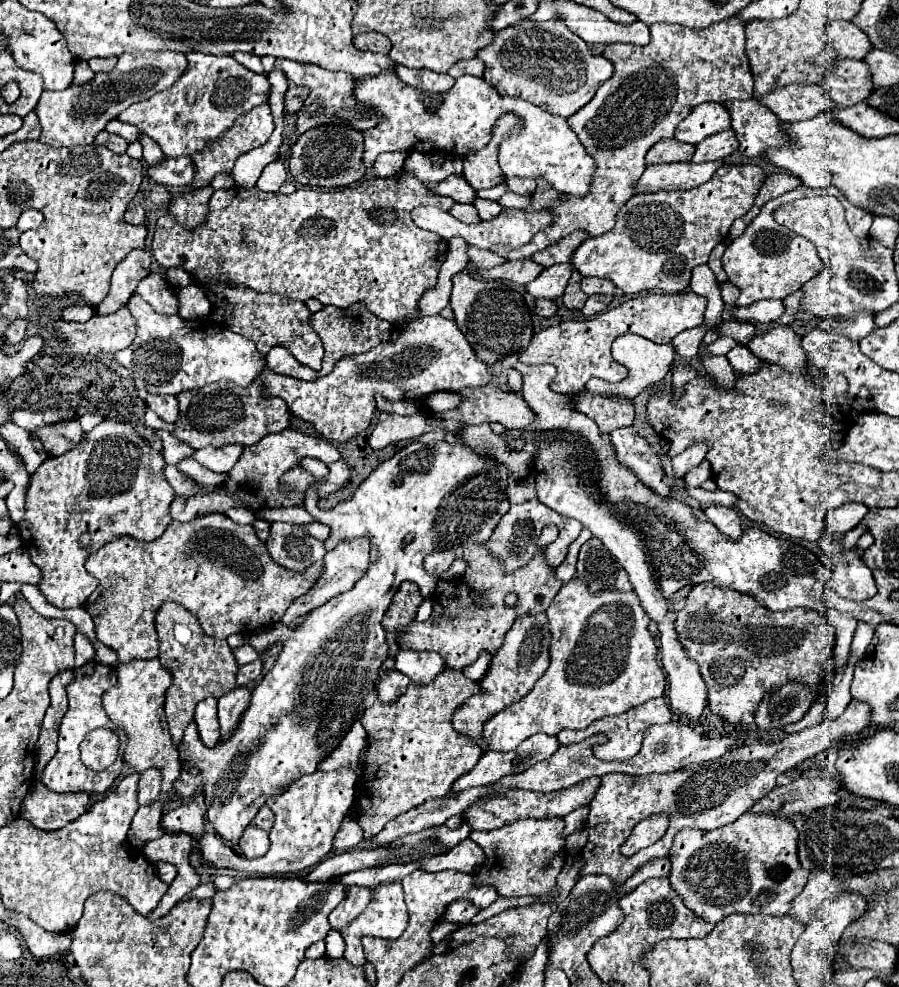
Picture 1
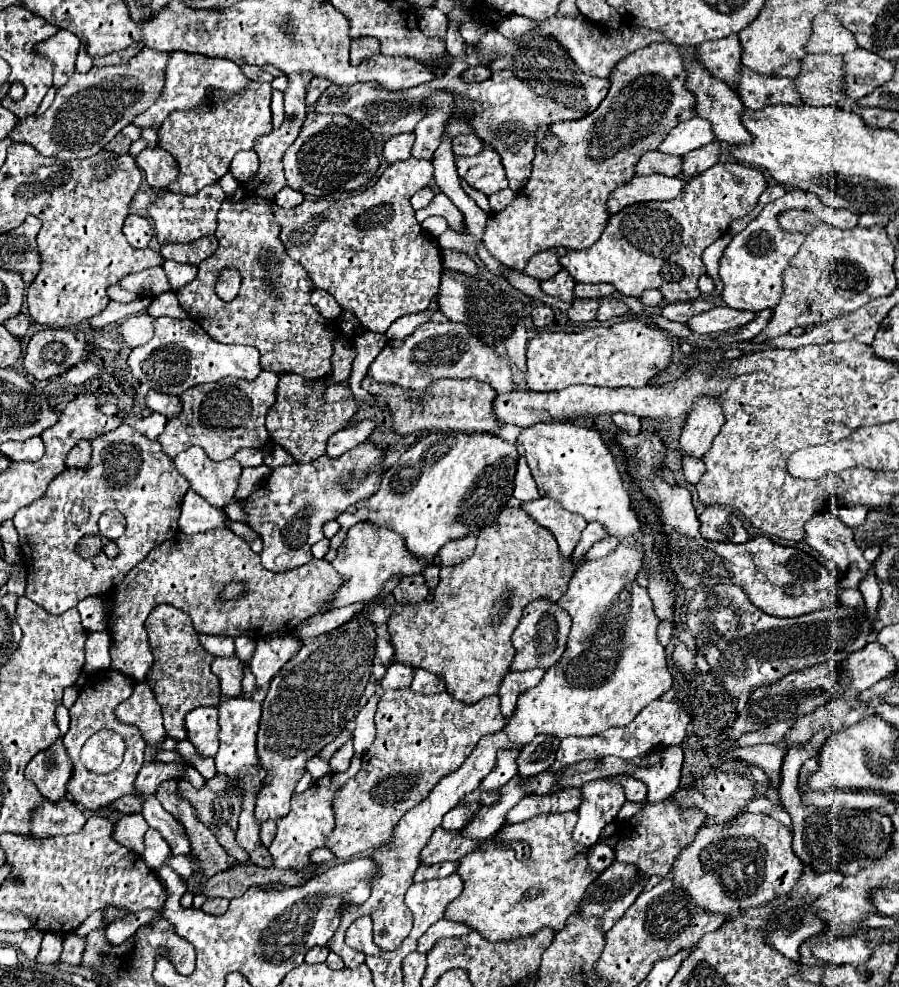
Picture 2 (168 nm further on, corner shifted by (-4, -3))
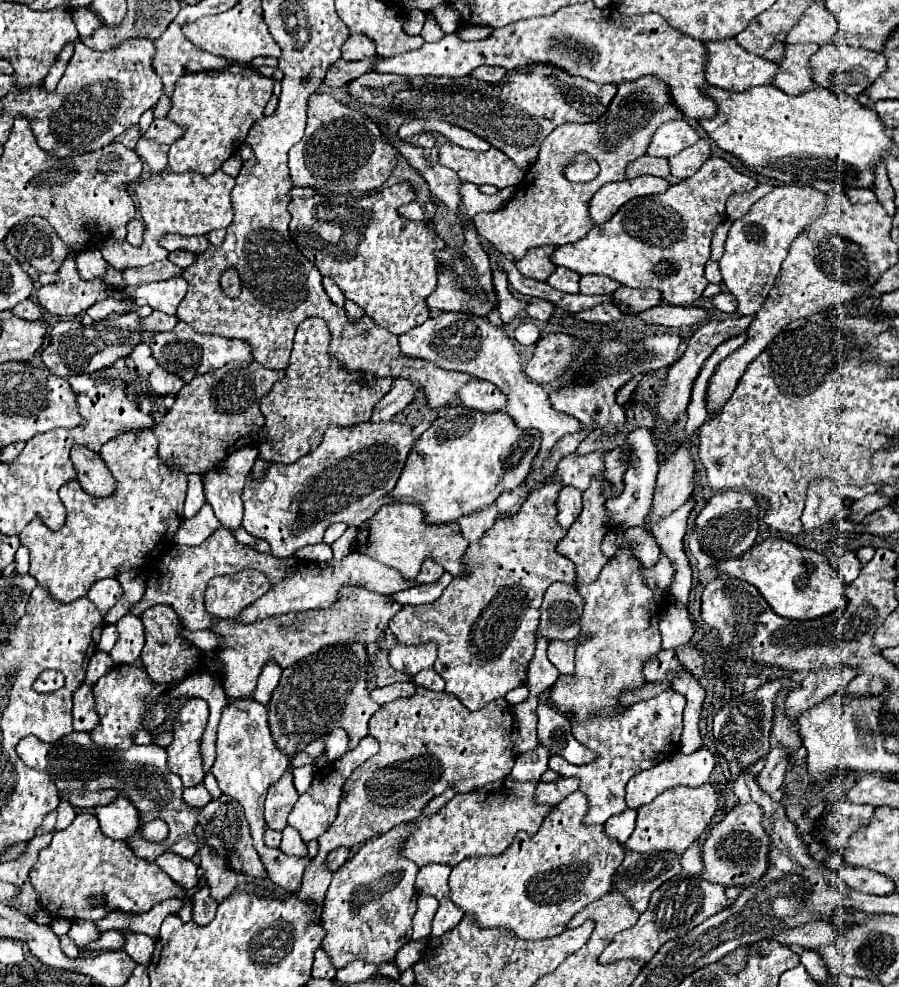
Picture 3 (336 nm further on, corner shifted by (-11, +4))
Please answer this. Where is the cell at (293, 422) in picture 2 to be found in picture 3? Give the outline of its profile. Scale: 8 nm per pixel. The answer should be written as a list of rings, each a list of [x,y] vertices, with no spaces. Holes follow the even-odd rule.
[[[305,318],[299,324],[287,374],[275,382],[269,394],[261,400],[261,414],[265,416],[265,444],[259,444],[259,458],[267,462],[293,464],[309,454],[321,440],[329,426],[351,426],[367,422],[375,404],[391,390],[391,378],[379,378],[373,372],[345,370],[329,352],[331,334],[321,318]]]

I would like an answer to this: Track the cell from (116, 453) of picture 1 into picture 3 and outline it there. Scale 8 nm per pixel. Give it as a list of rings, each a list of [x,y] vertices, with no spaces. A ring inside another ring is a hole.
[[[137,430],[137,432],[131,432],[131,434],[121,434],[119,438],[115,438],[115,442],[107,442],[107,444],[103,446],[101,458],[105,460],[105,464],[107,464],[109,472],[113,474],[113,478],[119,482],[119,488],[117,488],[117,492],[115,492],[111,498],[103,498],[103,500],[99,500],[99,504],[97,504],[97,498],[91,498],[91,496],[79,486],[79,482],[67,482],[67,484],[59,490],[59,498],[61,498],[61,502],[63,502],[63,506],[65,506],[65,510],[67,510],[63,528],[57,530],[57,532],[51,532],[51,530],[47,530],[41,522],[31,522],[31,526],[25,526],[25,530],[19,534],[21,544],[29,550],[29,556],[31,556],[31,560],[29,560],[29,572],[31,572],[31,576],[37,580],[39,586],[43,586],[45,590],[49,590],[51,596],[53,596],[57,602],[63,602],[63,604],[73,602],[73,600],[79,598],[79,596],[85,596],[87,590],[89,590],[89,588],[93,586],[93,582],[97,582],[97,580],[103,580],[103,578],[117,578],[121,572],[127,572],[127,570],[133,570],[133,568],[141,568],[141,566],[145,566],[147,562],[151,562],[153,558],[161,556],[161,554],[173,544],[173,534],[177,532],[177,528],[179,528],[179,524],[181,524],[181,514],[179,514],[179,510],[183,510],[183,502],[185,502],[185,492],[187,492],[187,484],[185,484],[185,482],[187,482],[187,476],[185,476],[183,472],[171,470],[167,464],[163,464],[163,460],[157,458],[157,438],[155,438],[155,434],[153,434],[151,430]]]

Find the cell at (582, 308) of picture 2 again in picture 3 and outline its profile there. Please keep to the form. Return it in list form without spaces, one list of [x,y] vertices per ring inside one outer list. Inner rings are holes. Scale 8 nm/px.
[[[595,306],[591,310],[583,310],[583,314],[579,314],[581,320],[591,322],[591,324],[611,324],[611,322],[619,322],[623,320],[623,312],[619,312],[615,306]]]

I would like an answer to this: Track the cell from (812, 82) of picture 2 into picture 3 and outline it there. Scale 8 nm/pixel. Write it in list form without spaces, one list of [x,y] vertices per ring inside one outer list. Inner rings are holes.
[[[787,44],[783,60],[779,62],[779,72],[773,78],[773,86],[785,94],[797,96],[815,86],[811,82],[811,70],[807,70],[807,58],[815,54],[815,44]]]

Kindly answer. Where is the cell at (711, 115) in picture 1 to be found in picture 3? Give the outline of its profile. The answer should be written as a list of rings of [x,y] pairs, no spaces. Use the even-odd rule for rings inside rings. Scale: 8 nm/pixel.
[[[671,120],[657,128],[647,148],[647,154],[657,158],[671,158],[673,154],[679,154],[683,148],[695,144],[697,140],[697,132],[685,120]]]

